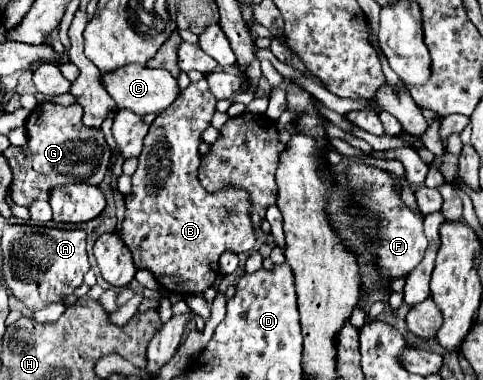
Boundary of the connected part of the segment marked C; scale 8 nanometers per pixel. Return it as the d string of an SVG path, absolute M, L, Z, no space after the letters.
M126 65L124 69L118 69L112 73L112 77L102 77L106 91L110 97L116 101L118 109L130 109L136 115L146 115L146 113L162 113L166 111L180 95L178 79L172 77L166 69L150 69L150 67L140 67L140 65Z

